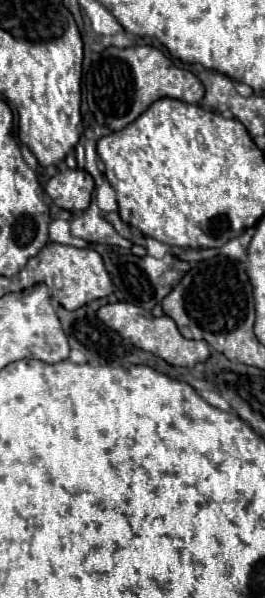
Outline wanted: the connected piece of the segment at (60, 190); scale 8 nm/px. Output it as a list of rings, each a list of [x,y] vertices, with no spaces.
[[[60,167],[60,171],[46,183],[46,193],[52,197],[52,201],[60,209],[72,213],[84,211],[90,205],[92,191],[94,191],[94,179],[90,173],[82,169]]]

